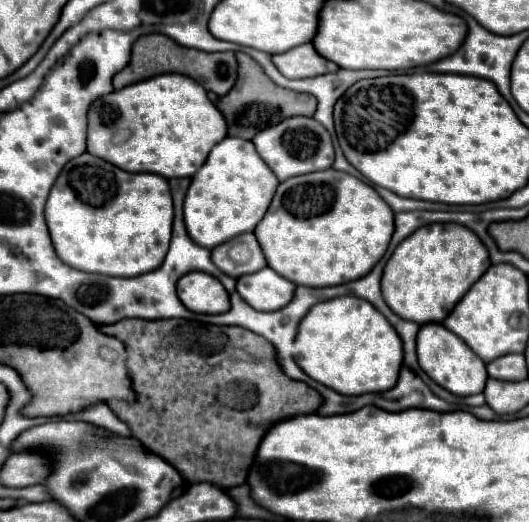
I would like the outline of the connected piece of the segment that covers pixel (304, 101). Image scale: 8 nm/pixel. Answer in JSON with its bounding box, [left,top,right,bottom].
[211,52,317,140]

